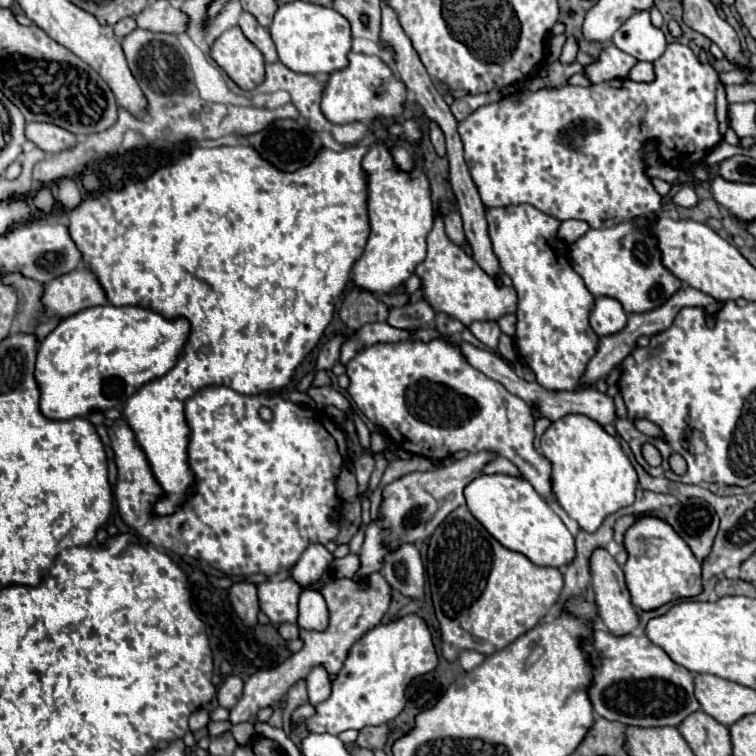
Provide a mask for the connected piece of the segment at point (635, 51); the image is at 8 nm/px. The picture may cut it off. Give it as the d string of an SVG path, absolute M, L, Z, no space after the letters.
M637 11L631 15L613 35L617 49L633 55L639 61L655 61L665 51L665 35L651 23L649 11Z

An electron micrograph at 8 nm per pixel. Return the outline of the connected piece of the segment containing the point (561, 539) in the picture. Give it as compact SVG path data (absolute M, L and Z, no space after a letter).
M481 475L465 487L467 507L473 517L507 549L525 555L539 567L563 567L575 559L575 539L551 507L523 477Z

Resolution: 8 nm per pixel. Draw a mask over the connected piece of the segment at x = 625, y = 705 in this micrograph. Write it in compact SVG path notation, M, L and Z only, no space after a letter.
M595 629L593 639L585 645L585 649L591 653L593 663L593 685L589 689L589 697L597 715L635 727L679 727L691 713L701 709L695 697L695 683L691 671L677 665L661 647L651 643L645 635L627 635L619 639L607 631Z

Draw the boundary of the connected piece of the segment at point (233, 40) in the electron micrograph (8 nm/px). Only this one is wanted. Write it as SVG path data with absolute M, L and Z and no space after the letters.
M231 27L215 39L211 45L211 59L245 91L255 89L263 81L263 55L243 35L241 27Z

